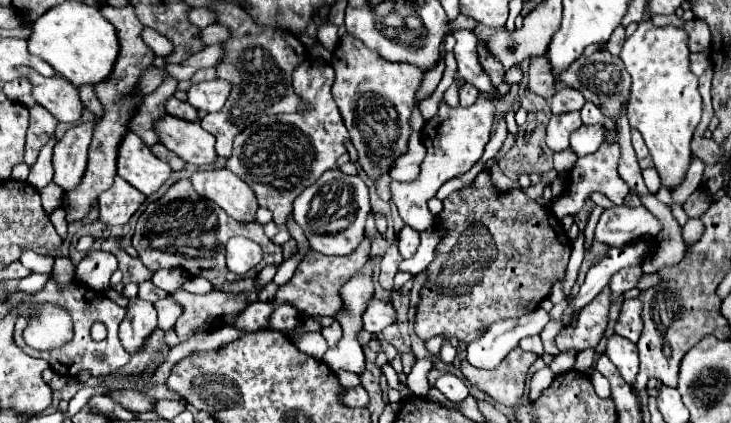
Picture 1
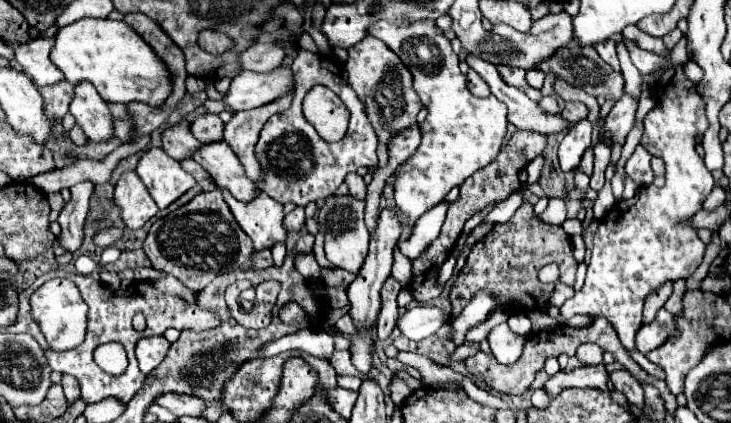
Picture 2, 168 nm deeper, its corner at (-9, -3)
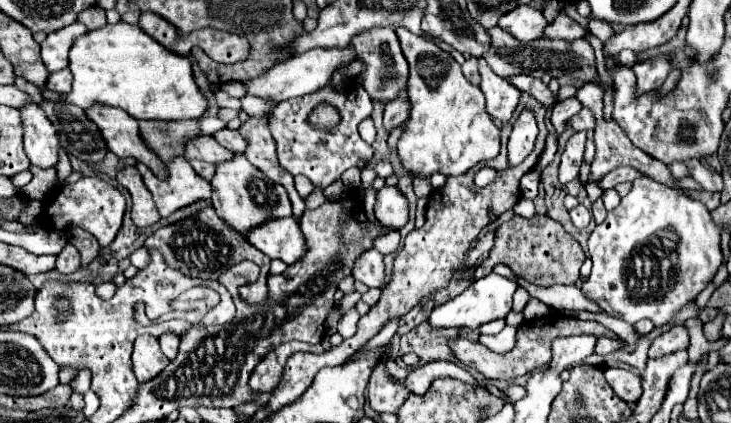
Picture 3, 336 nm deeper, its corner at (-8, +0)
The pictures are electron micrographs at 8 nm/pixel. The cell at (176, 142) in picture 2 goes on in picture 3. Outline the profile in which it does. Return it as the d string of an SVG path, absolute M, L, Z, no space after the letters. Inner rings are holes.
M201 136L193 142L189 142L189 146L185 148L185 158L187 160L203 160L203 162L211 162L211 164L221 164L233 158L233 152L225 150L213 136Z

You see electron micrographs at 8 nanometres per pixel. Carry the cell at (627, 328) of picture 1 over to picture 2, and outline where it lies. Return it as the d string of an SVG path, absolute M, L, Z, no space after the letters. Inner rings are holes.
M662 307L658 309L656 313L656 319L650 321L650 323L644 323L638 333L636 333L636 347L640 353L648 353L656 347L660 347L670 335L674 335L676 329L674 329L674 323L672 323L672 317L670 313Z

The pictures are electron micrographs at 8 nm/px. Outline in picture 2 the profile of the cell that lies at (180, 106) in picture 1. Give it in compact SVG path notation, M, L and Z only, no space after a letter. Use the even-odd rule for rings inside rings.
M206 113L192 121L190 131L200 143L212 143L212 141L222 141L222 127L224 123L220 121L218 115Z

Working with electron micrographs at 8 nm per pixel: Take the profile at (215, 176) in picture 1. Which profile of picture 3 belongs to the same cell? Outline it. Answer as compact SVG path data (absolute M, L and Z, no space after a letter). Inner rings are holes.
M295 218L269 220L249 232L249 242L269 258L279 258L293 266L305 256L305 236Z

